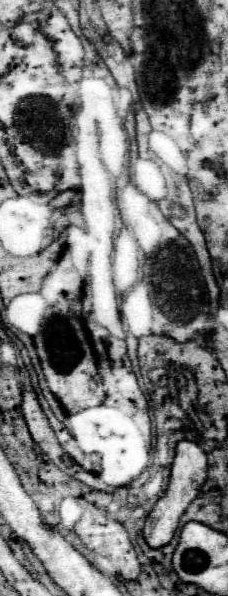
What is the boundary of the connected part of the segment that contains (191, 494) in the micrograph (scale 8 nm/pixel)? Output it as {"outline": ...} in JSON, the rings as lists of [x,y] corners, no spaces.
{"outline":[[[180,441],[176,445],[176,457],[172,463],[170,485],[168,485],[166,493],[158,499],[154,509],[150,511],[146,525],[144,525],[144,539],[152,549],[160,549],[172,541],[172,537],[178,529],[180,517],[184,515],[188,505],[198,497],[202,483],[206,483],[206,471],[208,471],[208,459],[206,459],[206,453],[202,451],[202,447],[194,441]]]}

